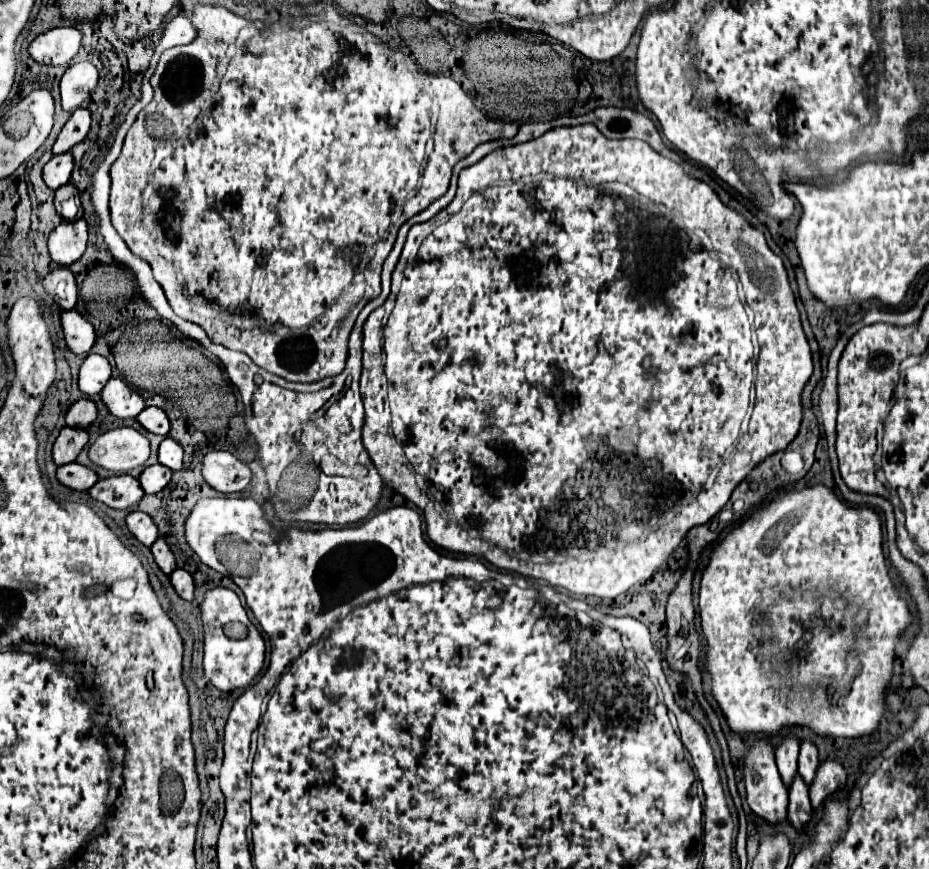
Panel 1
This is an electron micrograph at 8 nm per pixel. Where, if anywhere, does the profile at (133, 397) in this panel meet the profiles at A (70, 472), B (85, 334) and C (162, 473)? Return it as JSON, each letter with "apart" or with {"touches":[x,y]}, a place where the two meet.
{"A":"apart","B":"apart","C":"apart"}

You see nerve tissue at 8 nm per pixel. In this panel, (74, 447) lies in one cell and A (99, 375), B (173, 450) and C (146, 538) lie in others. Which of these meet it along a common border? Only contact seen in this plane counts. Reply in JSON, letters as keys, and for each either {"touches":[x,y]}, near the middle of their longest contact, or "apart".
{"A":"apart","B":"apart","C":"apart"}

